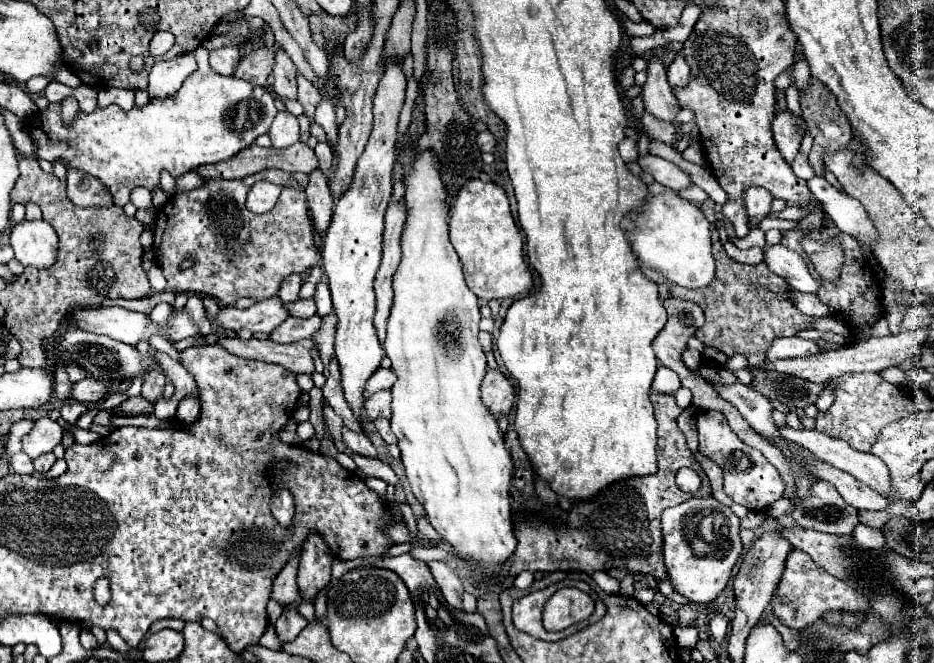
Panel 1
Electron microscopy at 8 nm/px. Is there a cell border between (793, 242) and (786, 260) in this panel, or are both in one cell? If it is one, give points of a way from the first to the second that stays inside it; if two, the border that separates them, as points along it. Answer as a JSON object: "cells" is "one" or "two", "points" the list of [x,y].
{"cells":"two","points":[[782,242],[787,249],[799,253],[807,264],[811,275],[815,279],[820,279]]}

